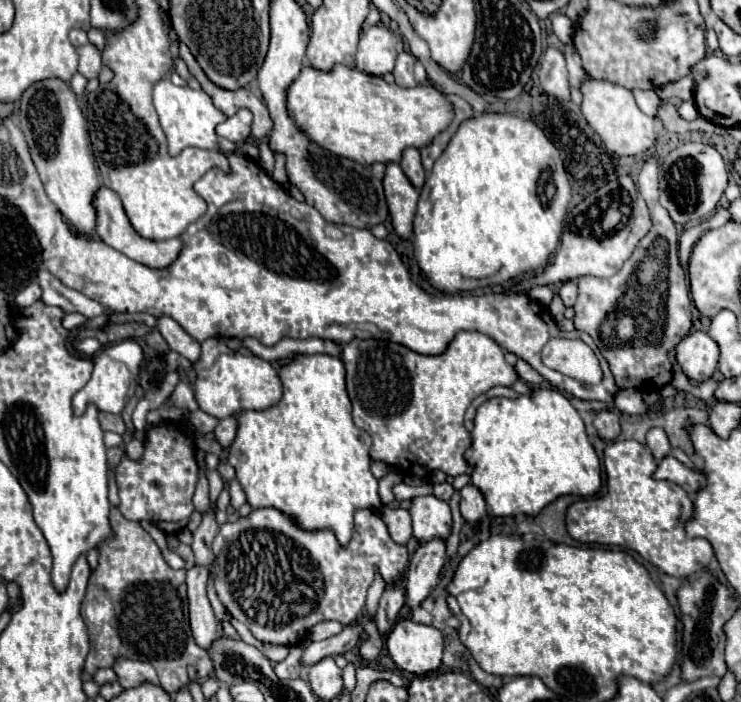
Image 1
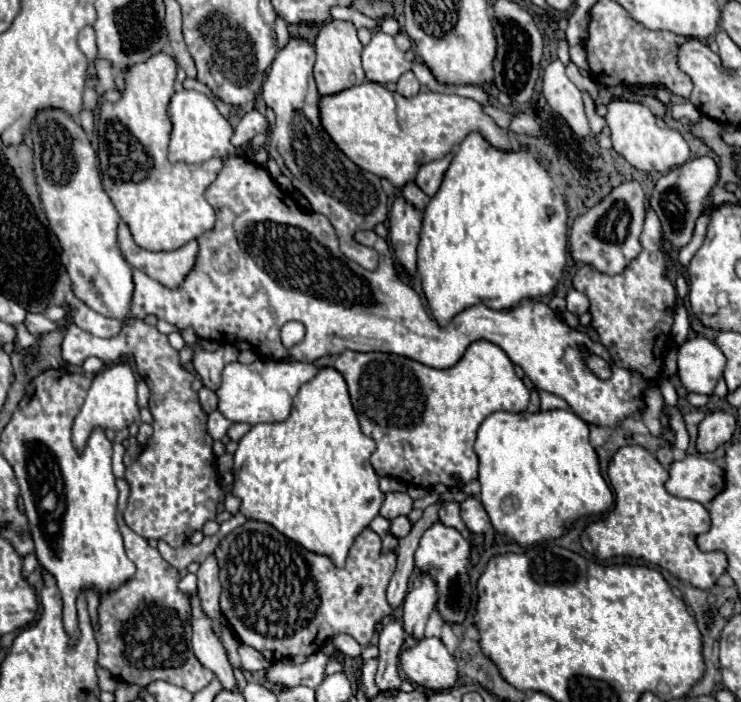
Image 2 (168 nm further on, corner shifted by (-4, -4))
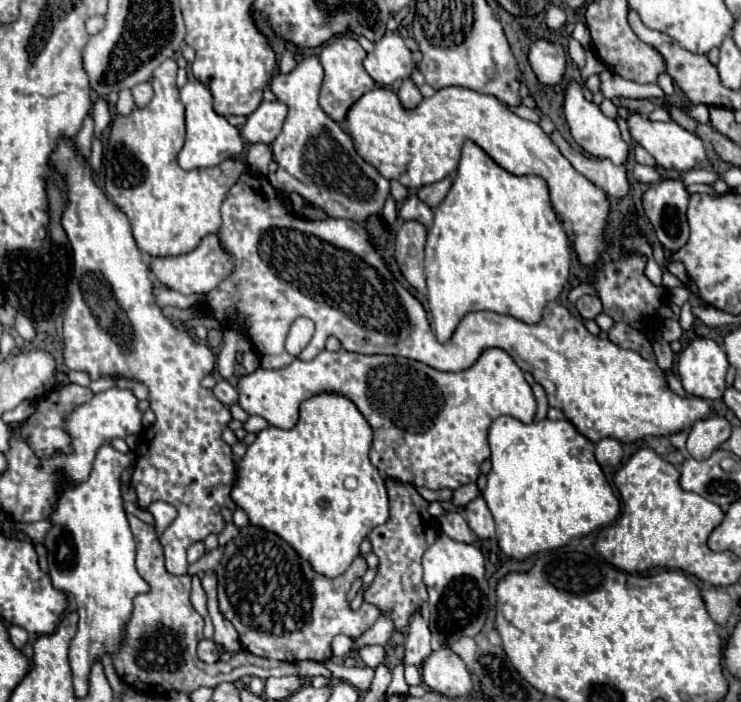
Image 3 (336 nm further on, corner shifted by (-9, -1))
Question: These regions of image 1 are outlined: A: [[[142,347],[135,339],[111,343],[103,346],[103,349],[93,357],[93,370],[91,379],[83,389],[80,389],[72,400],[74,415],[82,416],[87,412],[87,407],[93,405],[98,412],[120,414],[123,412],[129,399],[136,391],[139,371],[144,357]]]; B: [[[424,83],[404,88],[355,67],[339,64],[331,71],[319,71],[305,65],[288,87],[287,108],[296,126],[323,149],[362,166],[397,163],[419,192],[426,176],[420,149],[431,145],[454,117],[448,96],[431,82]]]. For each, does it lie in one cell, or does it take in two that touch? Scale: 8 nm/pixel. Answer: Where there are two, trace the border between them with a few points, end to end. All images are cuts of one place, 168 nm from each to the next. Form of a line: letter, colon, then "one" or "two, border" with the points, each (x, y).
A: one
B: two, border (419, 150), (413, 146), (407, 147), (402, 152), (399, 164)

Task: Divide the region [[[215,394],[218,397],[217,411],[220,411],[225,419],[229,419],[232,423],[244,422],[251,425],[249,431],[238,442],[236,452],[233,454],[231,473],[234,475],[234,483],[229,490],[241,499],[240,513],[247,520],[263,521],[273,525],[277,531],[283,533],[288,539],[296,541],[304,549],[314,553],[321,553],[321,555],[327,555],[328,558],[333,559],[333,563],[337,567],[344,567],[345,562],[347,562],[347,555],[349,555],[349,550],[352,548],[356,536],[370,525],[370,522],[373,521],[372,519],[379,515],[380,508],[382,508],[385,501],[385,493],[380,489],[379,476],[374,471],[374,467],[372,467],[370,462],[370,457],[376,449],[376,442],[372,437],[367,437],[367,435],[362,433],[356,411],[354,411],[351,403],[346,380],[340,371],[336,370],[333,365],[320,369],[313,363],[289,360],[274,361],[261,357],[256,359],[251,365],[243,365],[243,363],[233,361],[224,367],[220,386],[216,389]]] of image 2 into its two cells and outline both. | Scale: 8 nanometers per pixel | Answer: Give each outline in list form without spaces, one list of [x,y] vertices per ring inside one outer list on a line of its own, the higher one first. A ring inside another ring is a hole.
[[[259,357],[251,365],[233,361],[224,367],[220,386],[216,389],[217,411],[232,423],[244,422],[251,426],[285,421],[290,415],[298,389],[311,381],[317,371],[319,368],[313,363],[289,360],[274,361]]]
[[[333,365],[319,368],[315,377],[298,389],[285,421],[257,423],[242,436],[233,454],[234,483],[229,490],[241,499],[239,510],[247,520],[273,525],[304,549],[327,555],[337,567],[344,567],[356,536],[379,515],[385,501],[379,476],[370,462],[375,449],[374,439],[361,431],[346,380],[340,371]]]

